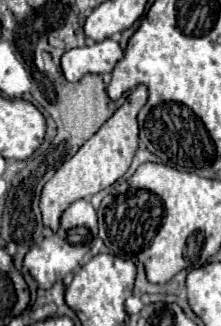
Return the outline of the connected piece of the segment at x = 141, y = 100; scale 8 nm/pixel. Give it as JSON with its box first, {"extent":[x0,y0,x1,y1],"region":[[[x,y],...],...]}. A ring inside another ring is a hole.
{"extent":[40,86,148,232],"region":[[[138,86],[136,90],[132,90],[130,96],[126,98],[126,102],[114,112],[114,116],[110,120],[106,120],[102,124],[102,128],[70,160],[66,160],[56,170],[56,174],[46,182],[46,186],[42,190],[42,198],[40,198],[40,210],[44,216],[44,224],[48,228],[52,228],[56,232],[60,226],[62,212],[72,202],[76,202],[80,198],[90,200],[94,194],[112,186],[118,178],[122,178],[126,174],[126,170],[130,168],[132,158],[138,150],[136,116],[140,112],[140,108],[146,104],[146,100],[148,100],[148,88],[146,86]]]}

